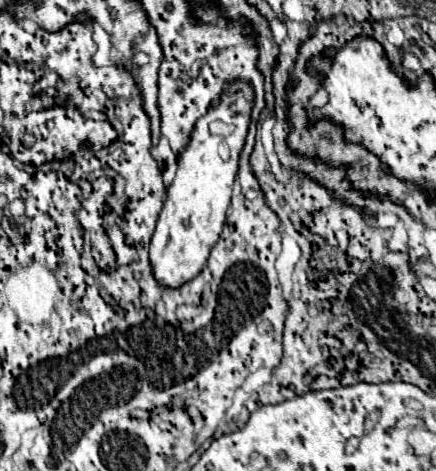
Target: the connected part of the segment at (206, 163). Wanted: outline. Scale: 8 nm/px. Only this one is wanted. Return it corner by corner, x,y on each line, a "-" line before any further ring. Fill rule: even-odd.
235,81
223,89
221,103
211,107
209,113
195,125
191,143
179,157
177,175
167,187
167,199
151,237
149,261
153,267
153,277
161,287
175,289
197,277
209,259
211,247
221,235
225,211
231,203
231,189
237,177
239,153
247,137
251,107
253,89
245,81
-
217,119
231,125
231,133
215,135
209,125

